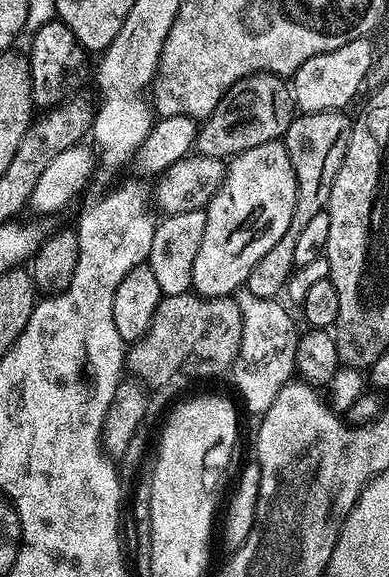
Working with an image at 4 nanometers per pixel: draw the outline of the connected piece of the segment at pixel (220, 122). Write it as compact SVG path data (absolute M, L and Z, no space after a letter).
M263 72L251 75L237 82L227 91L225 97L218 103L217 109L202 122L196 135L196 152L213 159L231 159L245 152L246 149L256 148L257 145L274 142L286 134L291 120L291 112L285 103L287 87L282 78Z

